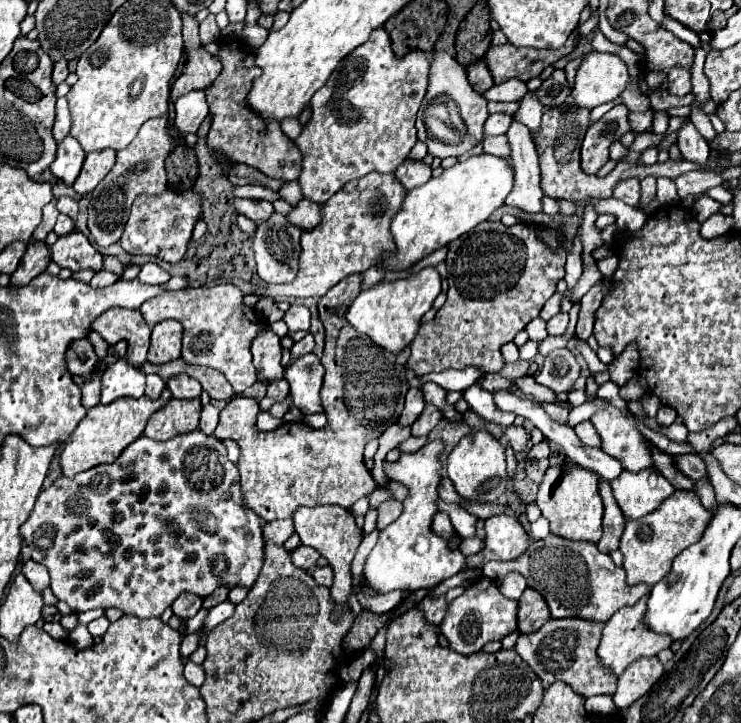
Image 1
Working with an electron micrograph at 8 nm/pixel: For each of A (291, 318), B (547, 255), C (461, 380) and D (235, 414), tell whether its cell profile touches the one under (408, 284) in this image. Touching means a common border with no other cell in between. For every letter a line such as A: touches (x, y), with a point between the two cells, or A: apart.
A: apart
B: touches (415, 335)
C: apart
D: touches (362, 332)

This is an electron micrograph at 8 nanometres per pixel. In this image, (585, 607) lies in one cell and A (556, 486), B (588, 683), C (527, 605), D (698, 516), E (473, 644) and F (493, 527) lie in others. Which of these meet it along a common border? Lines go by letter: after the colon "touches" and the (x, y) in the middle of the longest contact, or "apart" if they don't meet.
A: touches (574, 539)
B: touches (578, 616)
C: touches (543, 598)
D: touches (633, 585)
E: touches (489, 578)
F: touches (511, 559)

